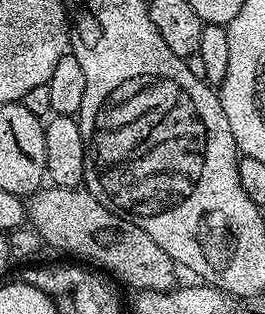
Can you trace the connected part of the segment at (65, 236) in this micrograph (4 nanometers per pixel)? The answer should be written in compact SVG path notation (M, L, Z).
M54 187L40 188L39 192L30 194L26 202L27 216L36 233L43 238L48 246L68 253L68 258L82 263L87 267L94 267L99 271L106 271L120 286L128 285L131 291L170 291L176 288L175 269L177 262L163 250L144 229L137 227L124 217L119 217L109 207L101 204L96 197L88 193L86 188L56 189Z

